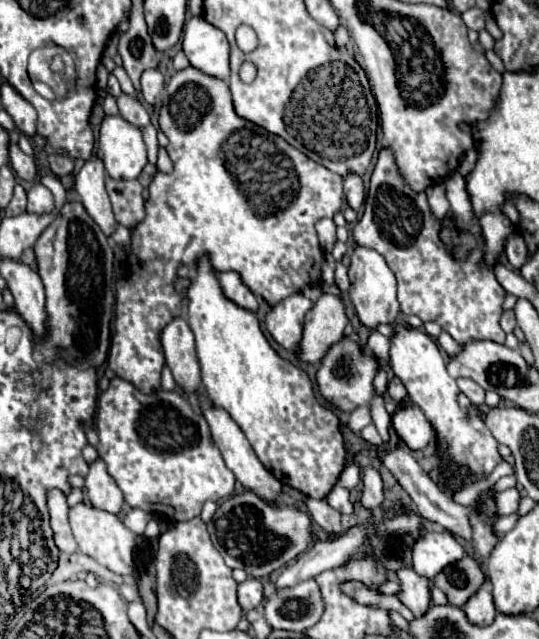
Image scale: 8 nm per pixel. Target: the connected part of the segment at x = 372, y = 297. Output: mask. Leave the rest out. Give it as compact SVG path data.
M357 245L351 253L351 265L349 265L349 297L357 309L357 315L363 325L375 329L379 323L393 323L399 313L399 301L397 301L397 283L393 271L387 267L387 261L383 255L379 255L375 249L367 249Z

